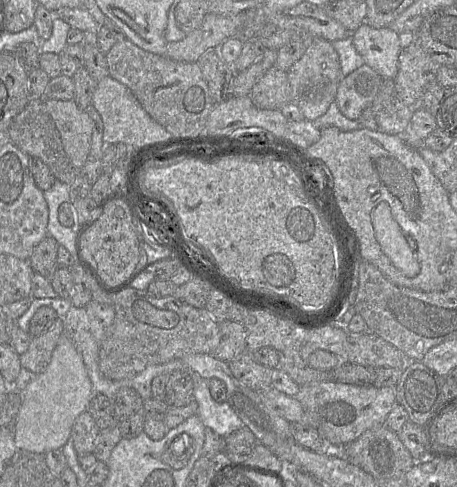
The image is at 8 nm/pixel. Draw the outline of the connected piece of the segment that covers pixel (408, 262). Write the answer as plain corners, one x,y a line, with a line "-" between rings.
386,202
379,203
373,210
372,225
376,241
392,265
406,277
418,275
420,264
416,252
409,246

